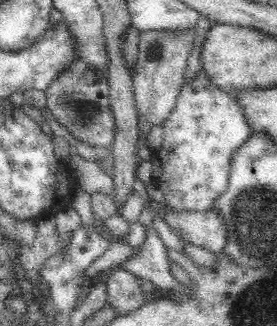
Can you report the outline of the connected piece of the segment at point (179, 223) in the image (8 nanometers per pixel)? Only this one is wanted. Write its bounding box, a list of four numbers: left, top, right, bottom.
[143,196,225,254]

